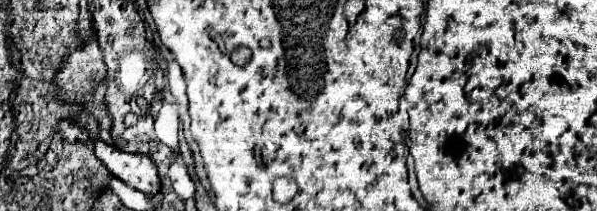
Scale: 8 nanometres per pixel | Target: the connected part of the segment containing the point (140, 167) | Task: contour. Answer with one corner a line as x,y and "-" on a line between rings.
96,141
94,153
114,177
122,179
130,187
146,195
156,195
160,191
160,175
156,163
150,157
136,153
122,153
116,147
106,145
104,141

